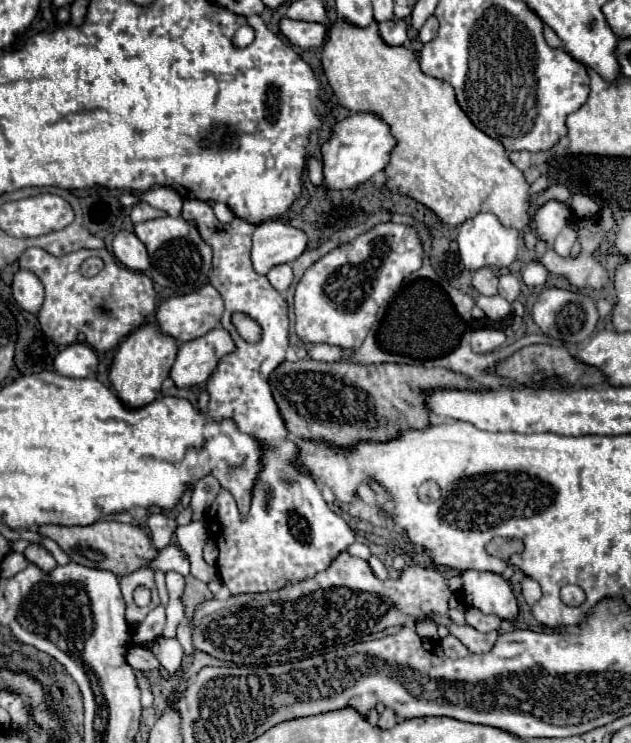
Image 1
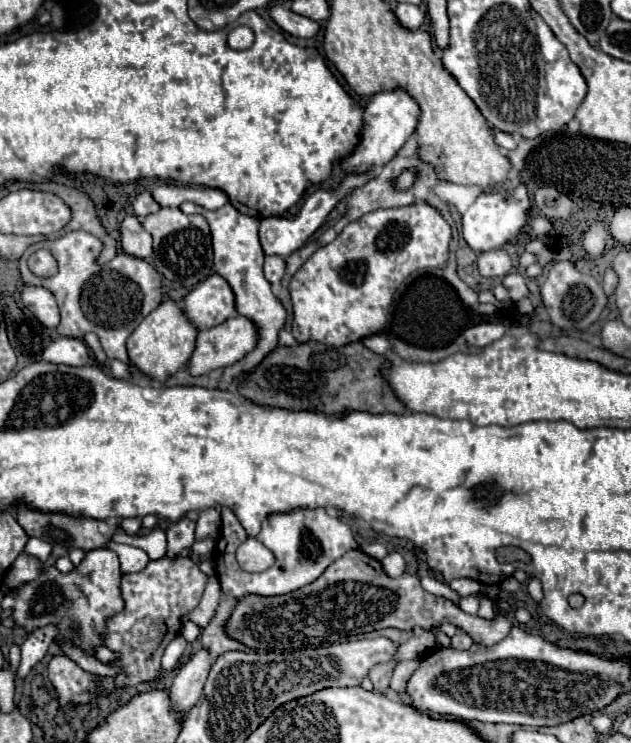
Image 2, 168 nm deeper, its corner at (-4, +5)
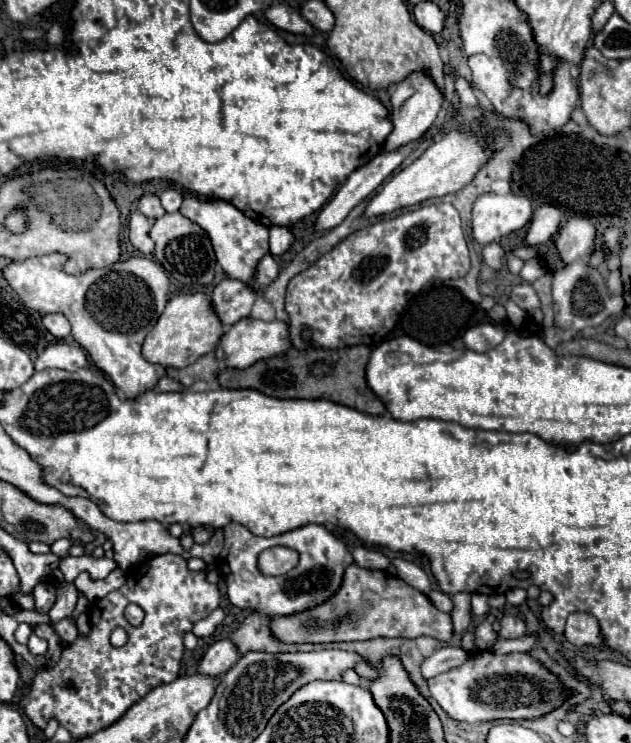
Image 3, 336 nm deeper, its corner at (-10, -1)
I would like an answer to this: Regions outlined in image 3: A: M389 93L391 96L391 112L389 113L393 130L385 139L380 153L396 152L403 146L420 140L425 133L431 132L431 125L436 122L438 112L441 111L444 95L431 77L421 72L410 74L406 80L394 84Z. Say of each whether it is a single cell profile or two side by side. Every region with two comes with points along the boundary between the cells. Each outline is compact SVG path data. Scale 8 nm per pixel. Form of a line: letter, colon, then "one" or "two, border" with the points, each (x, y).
A: one

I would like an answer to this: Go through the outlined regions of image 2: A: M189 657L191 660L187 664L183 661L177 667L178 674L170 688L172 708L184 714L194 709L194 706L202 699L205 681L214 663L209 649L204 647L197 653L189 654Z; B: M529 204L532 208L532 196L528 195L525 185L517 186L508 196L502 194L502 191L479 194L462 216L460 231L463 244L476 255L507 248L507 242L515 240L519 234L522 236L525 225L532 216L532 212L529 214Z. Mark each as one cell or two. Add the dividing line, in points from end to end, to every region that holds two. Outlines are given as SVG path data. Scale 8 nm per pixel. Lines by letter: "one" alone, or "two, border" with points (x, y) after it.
A: one
B: one

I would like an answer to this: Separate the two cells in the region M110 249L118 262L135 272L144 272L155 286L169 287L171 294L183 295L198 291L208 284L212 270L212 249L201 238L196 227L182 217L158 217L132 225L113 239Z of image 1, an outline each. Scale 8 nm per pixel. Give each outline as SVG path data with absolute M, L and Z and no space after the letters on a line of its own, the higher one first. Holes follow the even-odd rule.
M158 217L132 225L132 229L147 248L150 267L145 274L155 286L169 287L171 294L183 295L198 291L208 284L212 270L212 249L201 238L196 227L182 217Z
M131 228L129 231L117 233L113 239L113 247L110 245L110 249L118 262L121 262L129 270L145 273L150 267L147 248Z

